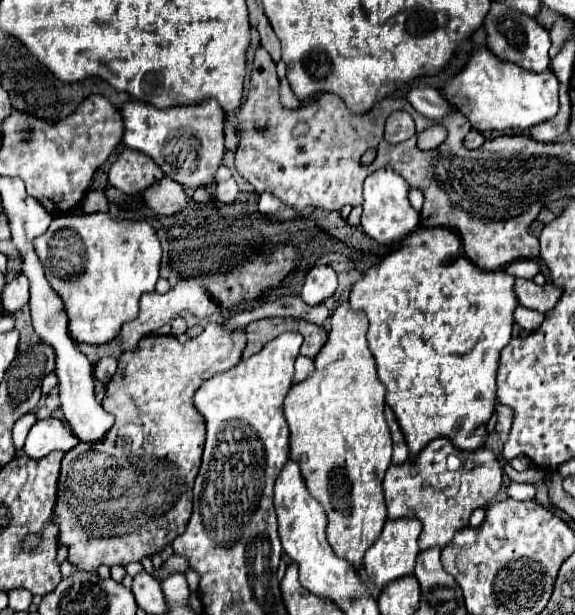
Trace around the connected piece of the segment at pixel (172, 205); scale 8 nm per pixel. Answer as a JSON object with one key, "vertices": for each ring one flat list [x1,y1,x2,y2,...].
{"vertices":[[163,177,159,183,147,187,143,191,143,199,159,215,173,215,181,207,185,207,189,201,183,187,167,177]]}

